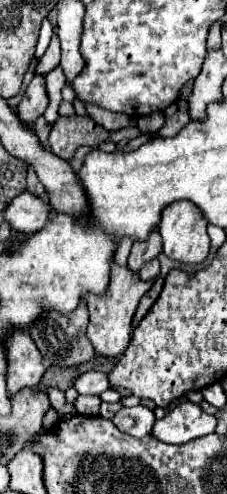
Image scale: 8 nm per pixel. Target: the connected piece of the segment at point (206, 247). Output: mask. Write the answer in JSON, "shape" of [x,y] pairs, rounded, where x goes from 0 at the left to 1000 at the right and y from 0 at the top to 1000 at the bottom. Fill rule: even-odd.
{"shape":[[[775,407],[758,415],[740,415],[714,427],[714,443],[705,443],[705,476],[722,488],[722,512],[767,524],[767,528],[802,528],[802,532],[890,532],[925,508],[925,480],[907,472],[916,451],[899,451],[899,435],[881,435],[881,427],[863,427],[863,419],[846,419],[846,411],[828,407]]]}

